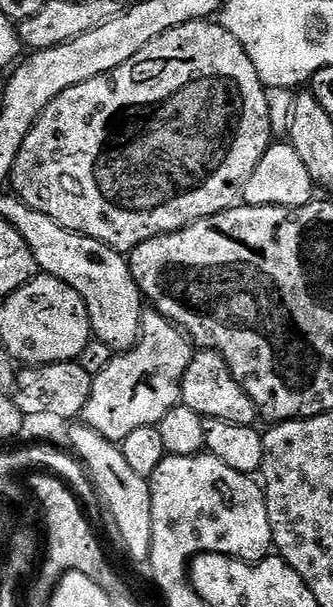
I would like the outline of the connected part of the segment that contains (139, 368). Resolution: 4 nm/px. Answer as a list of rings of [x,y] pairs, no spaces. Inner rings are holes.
[[[155,310],[142,317],[140,341],[128,352],[113,355],[110,366],[93,376],[90,398],[79,419],[90,430],[98,430],[107,440],[125,440],[142,426],[159,425],[175,404],[180,403],[180,387],[194,355],[194,345],[172,321]]]

